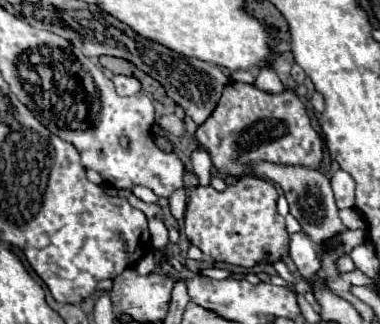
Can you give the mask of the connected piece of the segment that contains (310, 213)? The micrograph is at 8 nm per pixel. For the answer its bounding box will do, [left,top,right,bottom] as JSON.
[250,162,346,248]

